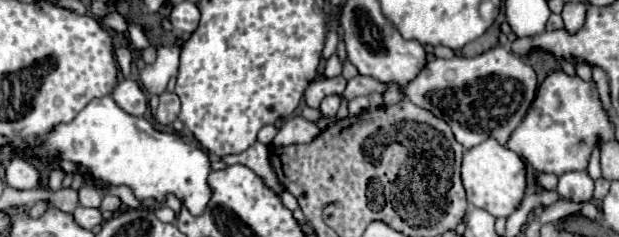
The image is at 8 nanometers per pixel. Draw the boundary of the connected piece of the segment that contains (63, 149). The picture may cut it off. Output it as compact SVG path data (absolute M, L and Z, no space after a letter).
M111 95L91 99L73 121L57 125L43 139L37 157L53 163L55 153L65 161L83 165L99 183L131 187L137 199L155 199L163 203L165 195L173 193L179 201L185 201L193 215L201 215L211 199L211 189L207 185L207 175L211 171L207 153L201 147L185 143L177 133L155 129L145 117L125 113Z

